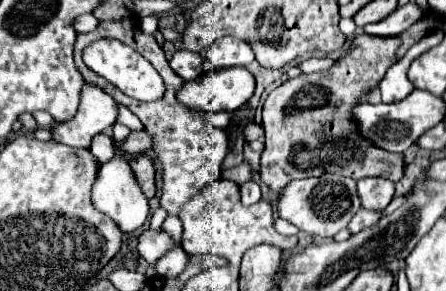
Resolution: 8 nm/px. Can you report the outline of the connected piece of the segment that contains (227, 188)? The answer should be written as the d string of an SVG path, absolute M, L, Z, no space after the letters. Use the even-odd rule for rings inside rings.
M216 179L208 183L198 195L198 199L192 199L182 209L180 219L184 225L182 249L188 255L222 255L234 267L240 267L240 259L250 247L268 243L290 251L298 243L298 237L284 237L274 229L272 207L266 201L258 201L256 205L244 207L240 203L240 187L228 179Z

